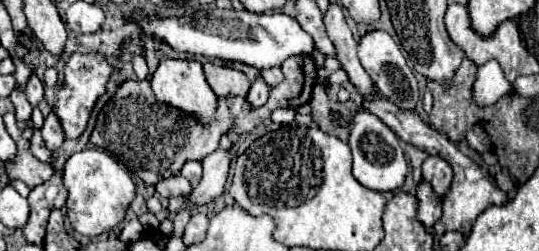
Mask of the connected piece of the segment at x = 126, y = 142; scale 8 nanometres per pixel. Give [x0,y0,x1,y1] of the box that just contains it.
[91,55,317,185]

